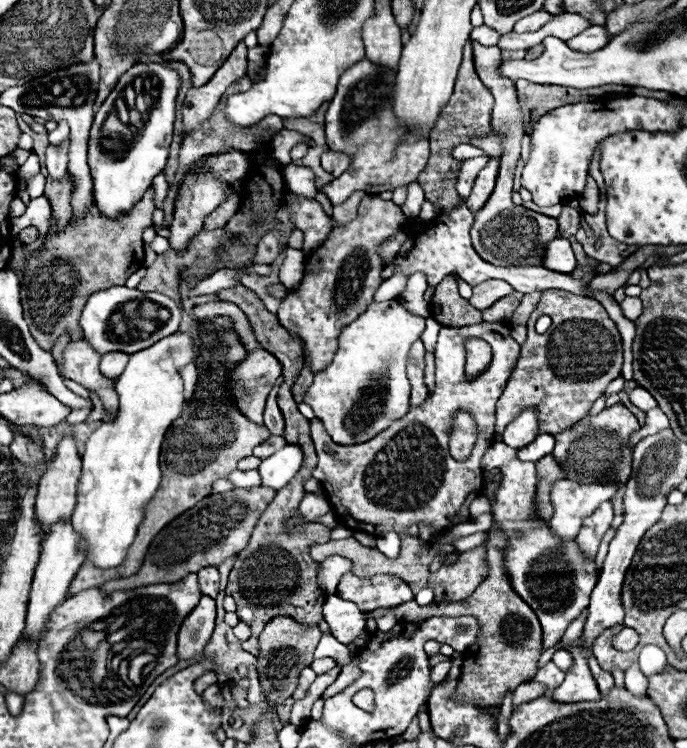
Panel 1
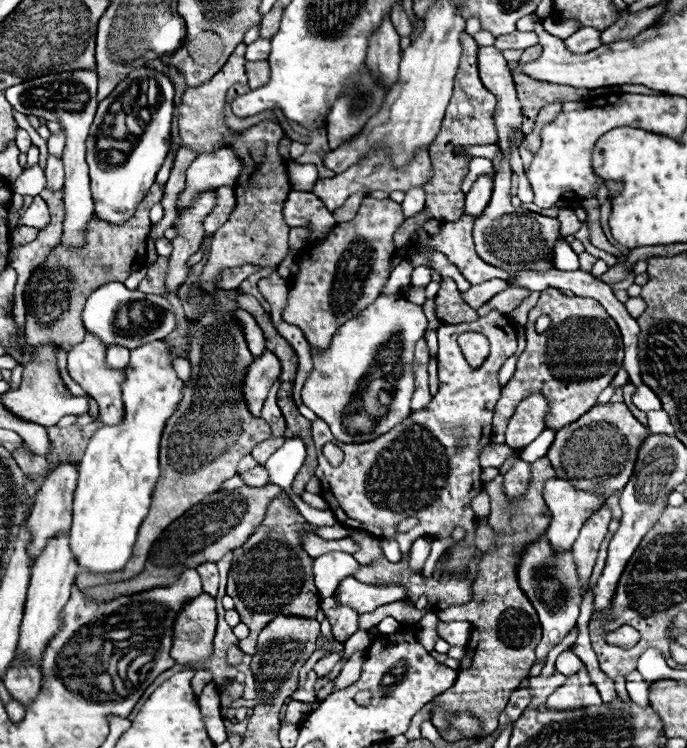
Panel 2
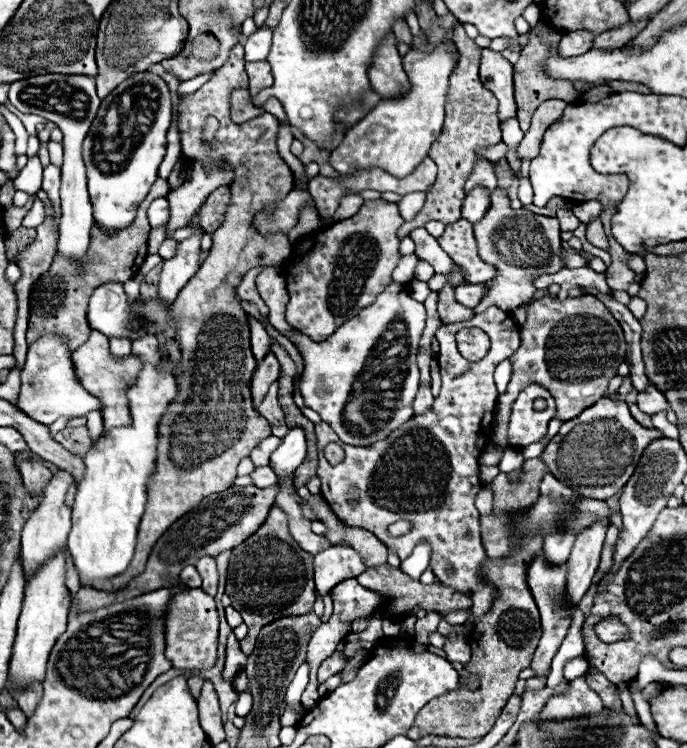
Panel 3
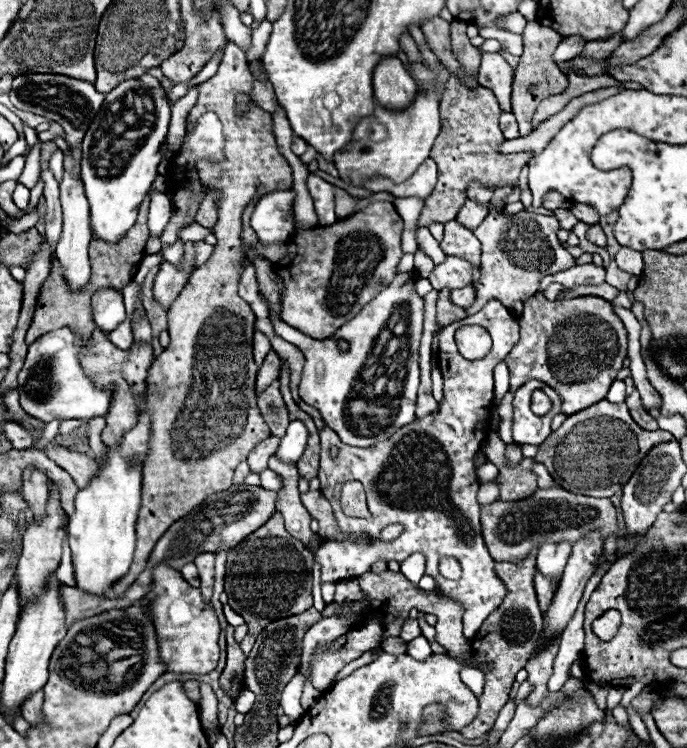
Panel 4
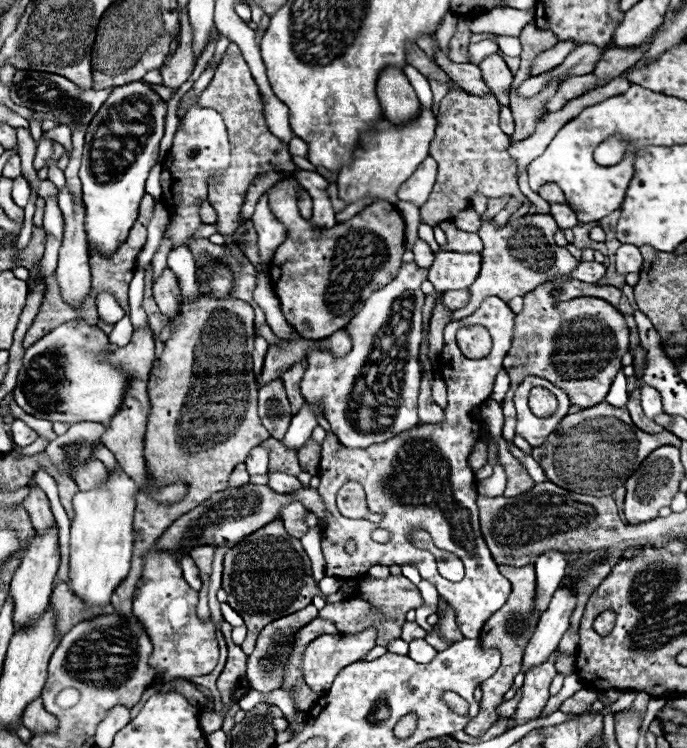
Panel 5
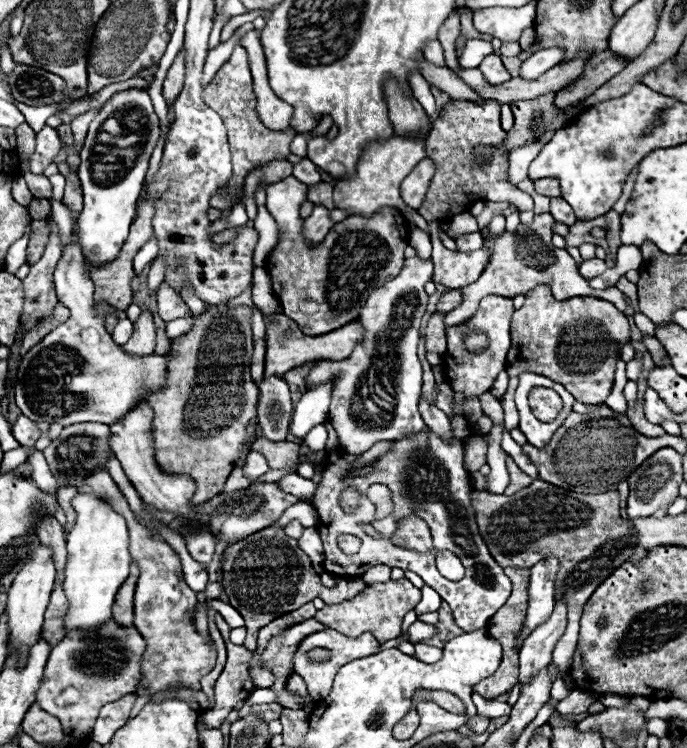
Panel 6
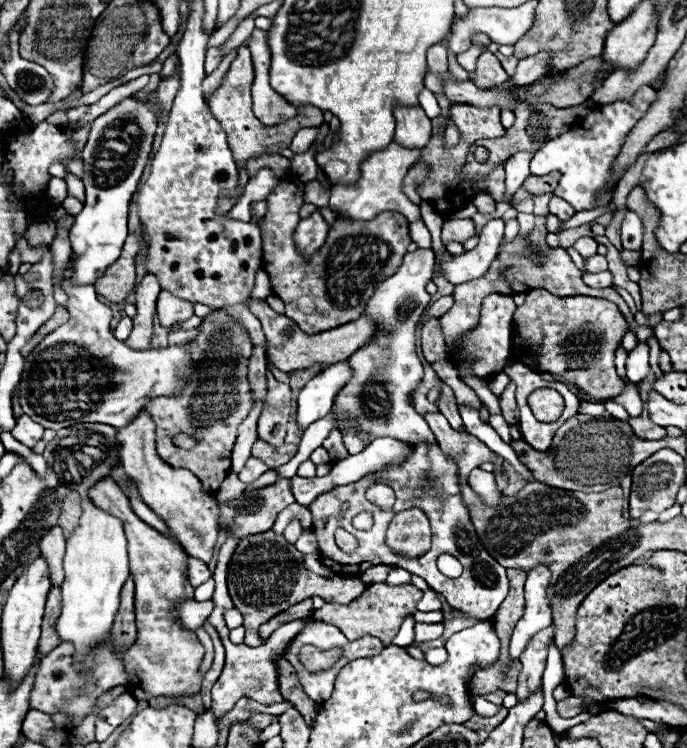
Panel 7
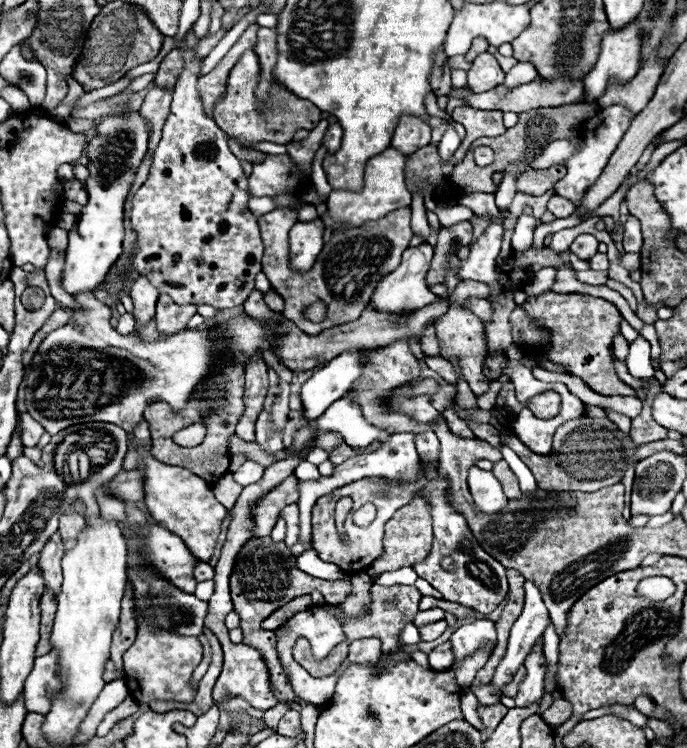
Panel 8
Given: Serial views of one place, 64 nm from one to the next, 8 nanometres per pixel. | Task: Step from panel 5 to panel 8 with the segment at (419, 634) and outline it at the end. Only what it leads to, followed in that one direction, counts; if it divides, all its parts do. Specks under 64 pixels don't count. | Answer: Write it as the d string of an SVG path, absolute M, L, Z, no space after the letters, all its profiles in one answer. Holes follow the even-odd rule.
M438 620L434 624L426 624L426 626L418 626L418 632L420 632L420 638L422 640L436 640L444 630L446 630L446 620Z

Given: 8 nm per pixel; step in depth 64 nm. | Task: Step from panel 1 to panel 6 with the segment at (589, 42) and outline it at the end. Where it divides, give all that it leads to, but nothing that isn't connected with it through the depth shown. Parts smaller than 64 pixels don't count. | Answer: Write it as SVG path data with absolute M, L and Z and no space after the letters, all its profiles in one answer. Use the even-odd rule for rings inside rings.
M544 48L544 50L538 50L528 60L522 62L520 76L524 80L536 80L540 74L544 74L546 70L554 68L556 64L560 64L562 58L564 58L564 50L562 48Z

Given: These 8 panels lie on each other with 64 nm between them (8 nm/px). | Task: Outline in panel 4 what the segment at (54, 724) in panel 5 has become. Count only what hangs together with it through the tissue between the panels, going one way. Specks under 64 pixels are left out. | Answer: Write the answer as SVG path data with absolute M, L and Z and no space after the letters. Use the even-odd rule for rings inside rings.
M42 690L34 692L32 696L28 696L22 706L20 706L20 714L30 722L30 724L36 724L42 720Z

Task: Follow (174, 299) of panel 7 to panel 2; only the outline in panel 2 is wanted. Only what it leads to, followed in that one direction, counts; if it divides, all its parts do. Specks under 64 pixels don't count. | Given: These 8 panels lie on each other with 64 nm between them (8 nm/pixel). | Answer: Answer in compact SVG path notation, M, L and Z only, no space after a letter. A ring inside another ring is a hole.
M208 188L206 192L200 192L200 196L194 200L194 204L188 210L178 214L174 224L174 230L178 234L172 240L174 250L170 256L170 270L166 278L166 288L170 292L178 292L180 284L186 280L190 268L188 258L198 252L204 238L202 222L212 212L214 206L216 206L216 192Z

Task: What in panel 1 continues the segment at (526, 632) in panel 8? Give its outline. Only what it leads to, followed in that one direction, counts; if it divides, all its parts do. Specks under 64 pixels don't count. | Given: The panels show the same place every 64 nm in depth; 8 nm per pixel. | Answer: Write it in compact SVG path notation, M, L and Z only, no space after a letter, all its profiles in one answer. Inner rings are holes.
M558 480L552 488L550 500L554 504L554 516L550 528L558 538L576 538L580 524L590 516L602 502L610 500L618 490L618 482L584 484L576 480Z

